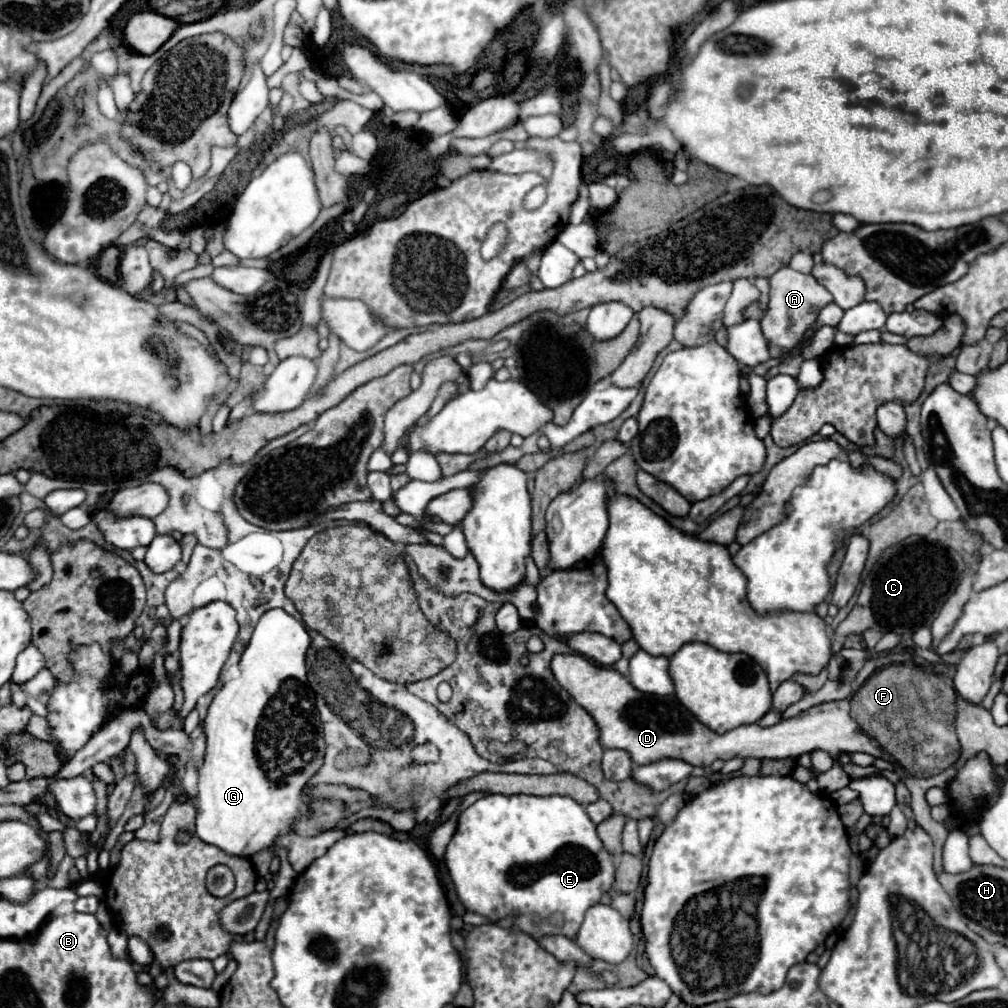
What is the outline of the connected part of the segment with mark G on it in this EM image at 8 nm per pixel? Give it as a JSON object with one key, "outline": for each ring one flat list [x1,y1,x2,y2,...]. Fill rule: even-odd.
{"outline":[[283,609,267,611,253,635,247,643,239,669,241,675,227,681,219,693,213,697,209,705,207,717,203,721,207,753,205,763,199,771,199,793,195,797,197,807,197,837,209,845,219,847,223,853,231,857,253,857,259,851,273,849,273,857,281,861,277,873,276,887,270,891,269,902,264,914,257,925,255,940,264,940,267,930,273,919,276,899,287,895,295,881,295,871,289,865,287,847,279,847,277,839,293,831,293,821,301,817,303,805,303,789,321,769,325,759,325,737,321,729,321,719,315,707,315,693,307,683,307,669,305,669,305,653,309,647,309,633,301,621,285,613]]}

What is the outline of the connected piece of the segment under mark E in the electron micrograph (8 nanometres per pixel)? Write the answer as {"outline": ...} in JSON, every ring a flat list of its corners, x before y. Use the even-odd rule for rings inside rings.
{"outline":[[487,795,475,801,459,815,457,831,445,851,447,867,449,861,449,875,467,911,479,913,491,921,519,913,515,927,533,935,535,939,541,935,575,937,585,911,599,903,601,895,611,889,615,875,613,859,603,849,595,825,585,813,583,805,563,795]]}

